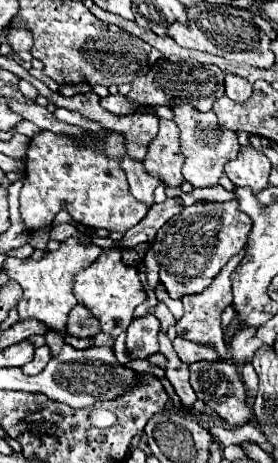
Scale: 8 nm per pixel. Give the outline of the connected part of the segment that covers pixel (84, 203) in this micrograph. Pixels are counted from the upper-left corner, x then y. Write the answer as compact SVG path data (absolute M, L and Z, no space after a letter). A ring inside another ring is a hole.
M49 130L39 132L27 150L27 172L21 188L21 214L25 214L27 230L51 226L63 204L69 206L69 214L75 222L93 230L107 228L109 232L125 232L141 222L149 208L145 202L137 202L129 192L125 172L119 168L123 154L123 134L103 136L103 144L91 148Z

